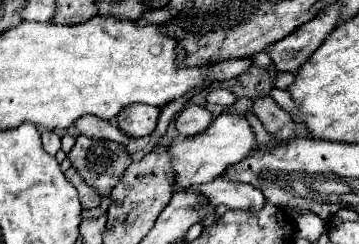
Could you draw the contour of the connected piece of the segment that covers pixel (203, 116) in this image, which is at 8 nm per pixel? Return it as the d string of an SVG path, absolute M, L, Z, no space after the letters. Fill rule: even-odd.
M190 104L190 106L186 106L186 108L178 114L178 118L176 118L176 128L178 128L178 132L180 132L182 136L190 138L190 136L194 136L194 134L204 132L204 130L210 126L212 120L214 120L214 116L210 116L210 112L208 112L204 106L194 106L194 104Z

